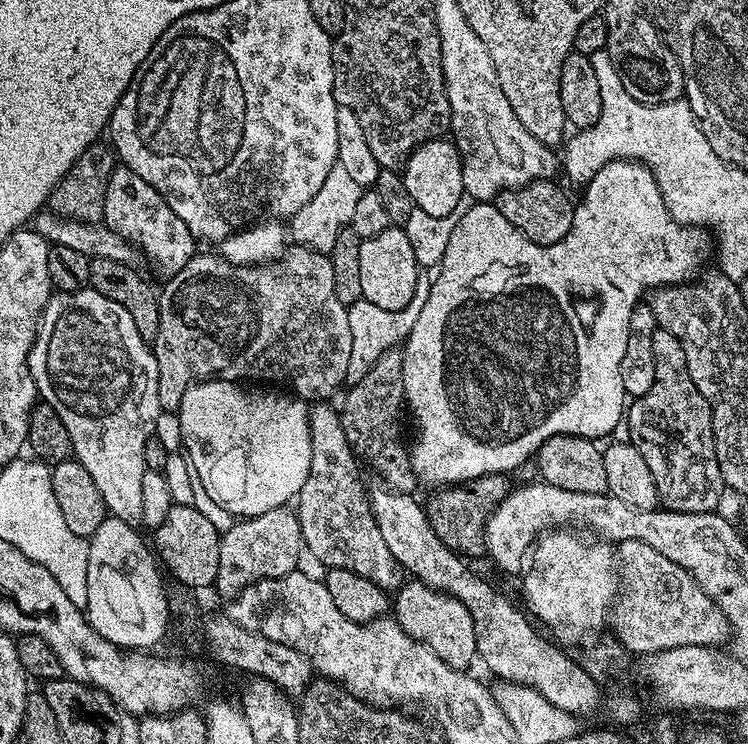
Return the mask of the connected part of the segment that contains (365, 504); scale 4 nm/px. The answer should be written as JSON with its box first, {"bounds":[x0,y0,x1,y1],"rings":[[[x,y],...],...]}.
{"bounds":[296,402,402,592],"rings":[[[326,402],[309,407],[308,421],[311,434],[310,474],[303,483],[296,500],[300,533],[305,549],[323,567],[344,569],[361,574],[387,592],[399,589],[402,584],[400,563],[390,553],[373,516],[371,499],[360,480],[358,458],[352,450],[341,424],[340,413]]]}

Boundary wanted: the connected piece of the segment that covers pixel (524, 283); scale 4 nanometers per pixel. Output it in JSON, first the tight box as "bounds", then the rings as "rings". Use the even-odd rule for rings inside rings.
{"bounds":[402,160,714,486],"rings":[[[612,160],[583,189],[584,197],[575,205],[572,229],[566,238],[553,244],[530,242],[506,218],[502,218],[495,203],[476,202],[460,212],[460,220],[453,227],[450,242],[438,271],[428,285],[428,297],[424,299],[418,322],[410,330],[408,339],[402,345],[402,384],[405,387],[407,411],[412,411],[420,437],[410,448],[413,470],[421,481],[432,486],[455,486],[466,480],[473,480],[485,474],[502,472],[512,474],[515,468],[531,461],[541,446],[555,436],[586,436],[589,438],[611,437],[620,421],[626,416],[626,393],[622,386],[622,354],[626,354],[626,338],[630,334],[630,314],[646,294],[668,284],[683,284],[701,275],[708,256],[713,255],[714,240],[703,228],[690,224],[679,224],[666,210],[662,190],[646,165],[638,160]]]}

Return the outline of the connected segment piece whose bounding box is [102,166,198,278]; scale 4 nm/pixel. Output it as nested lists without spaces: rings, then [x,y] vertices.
[[[117,166],[110,174],[110,182],[106,186],[106,206],[102,223],[114,233],[128,240],[133,247],[139,249],[143,259],[149,260],[164,278],[178,274],[178,270],[182,270],[182,266],[186,266],[186,262],[190,262],[198,252],[198,242],[190,234],[186,222],[182,222],[182,218],[178,218],[178,214],[174,214],[174,210],[170,210],[170,206],[164,201],[162,194],[158,194],[158,190],[154,190],[154,186],[150,186],[146,182],[146,178],[138,178],[138,174],[134,170],[123,166]]]

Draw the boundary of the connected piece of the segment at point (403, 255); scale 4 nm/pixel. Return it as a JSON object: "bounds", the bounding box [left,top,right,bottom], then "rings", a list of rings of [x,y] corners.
{"bounds":[359,226,420,310],"rings":[[[389,226],[382,234],[361,241],[359,246],[362,298],[384,310],[402,310],[410,304],[420,279],[420,267],[414,248],[400,226]]]}

